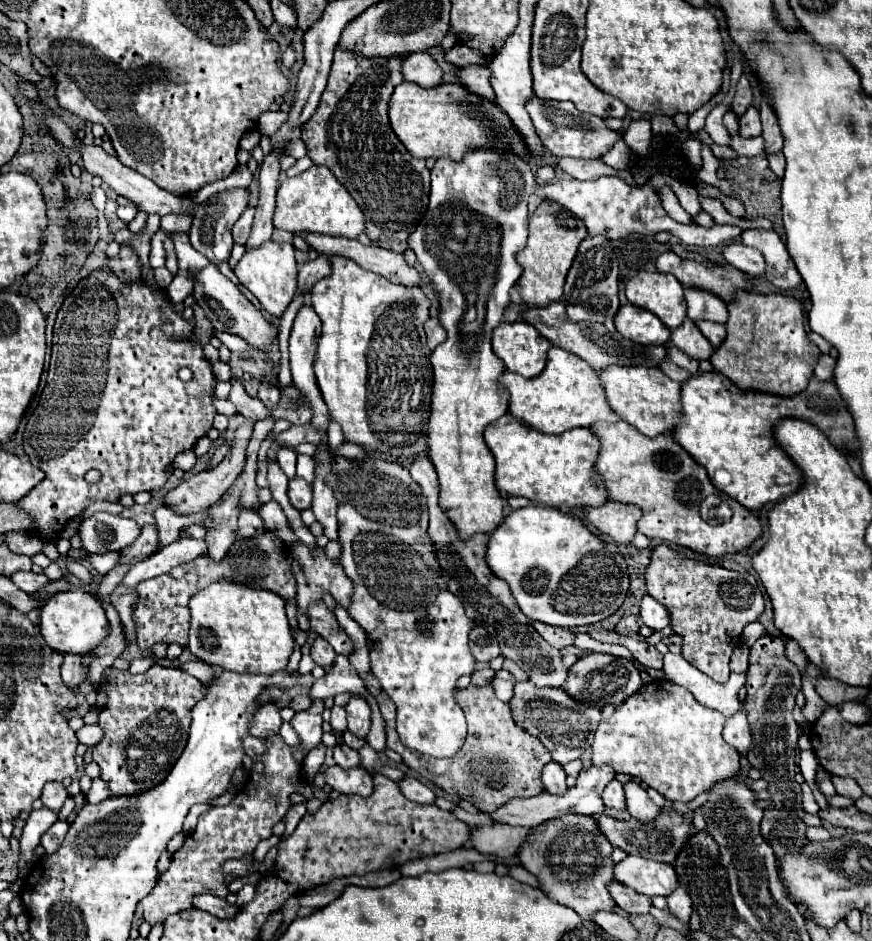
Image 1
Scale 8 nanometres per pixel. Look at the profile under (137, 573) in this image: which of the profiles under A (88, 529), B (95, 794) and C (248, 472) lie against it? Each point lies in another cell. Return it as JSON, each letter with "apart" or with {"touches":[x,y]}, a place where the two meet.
{"A":"apart","B":"apart","C":{"touches":[206,546]}}

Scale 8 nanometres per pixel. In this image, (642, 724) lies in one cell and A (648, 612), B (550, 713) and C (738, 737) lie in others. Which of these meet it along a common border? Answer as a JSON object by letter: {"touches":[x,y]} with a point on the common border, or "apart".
{"A":"apart","B":{"touches":[592,741]},"C":{"touches":[727,741]}}

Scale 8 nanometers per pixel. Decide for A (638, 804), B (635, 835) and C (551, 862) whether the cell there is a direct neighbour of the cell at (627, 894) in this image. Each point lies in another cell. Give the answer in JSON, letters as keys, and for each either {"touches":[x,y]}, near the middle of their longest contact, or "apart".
{"A":"apart","B":"apart","C":{"touches":[609,893]}}

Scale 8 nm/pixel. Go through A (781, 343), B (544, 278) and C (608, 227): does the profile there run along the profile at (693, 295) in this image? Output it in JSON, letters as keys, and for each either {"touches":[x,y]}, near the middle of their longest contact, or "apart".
{"A":{"touches":[728,313]},"B":"apart","C":"apart"}

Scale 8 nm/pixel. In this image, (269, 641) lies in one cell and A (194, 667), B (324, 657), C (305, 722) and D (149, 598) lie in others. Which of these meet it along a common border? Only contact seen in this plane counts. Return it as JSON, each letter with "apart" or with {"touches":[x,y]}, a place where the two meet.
{"A":{"touches":[208,664]},"B":"apart","C":"apart","D":{"touches":[227,582]}}

